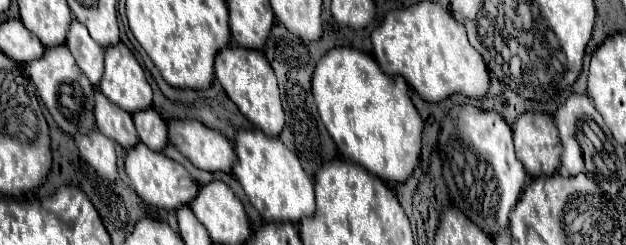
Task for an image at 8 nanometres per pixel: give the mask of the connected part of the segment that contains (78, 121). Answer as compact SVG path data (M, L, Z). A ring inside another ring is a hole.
M65 44L55 46L55 48L47 48L45 54L39 60L29 62L27 68L29 68L29 78L37 86L39 98L43 100L43 104L47 106L47 110L51 112L53 120L59 124L61 130L75 136L75 134L85 134L95 126L93 86L87 80L87 76L81 74L75 58L71 56L71 52Z

